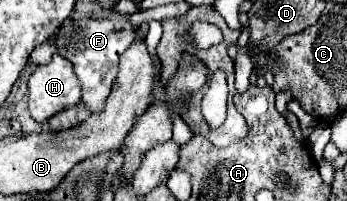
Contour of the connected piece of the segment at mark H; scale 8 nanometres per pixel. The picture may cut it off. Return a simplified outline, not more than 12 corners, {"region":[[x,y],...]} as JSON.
{"region":[[60,54],[28,80],[36,122],[80,102],[80,80]]}

